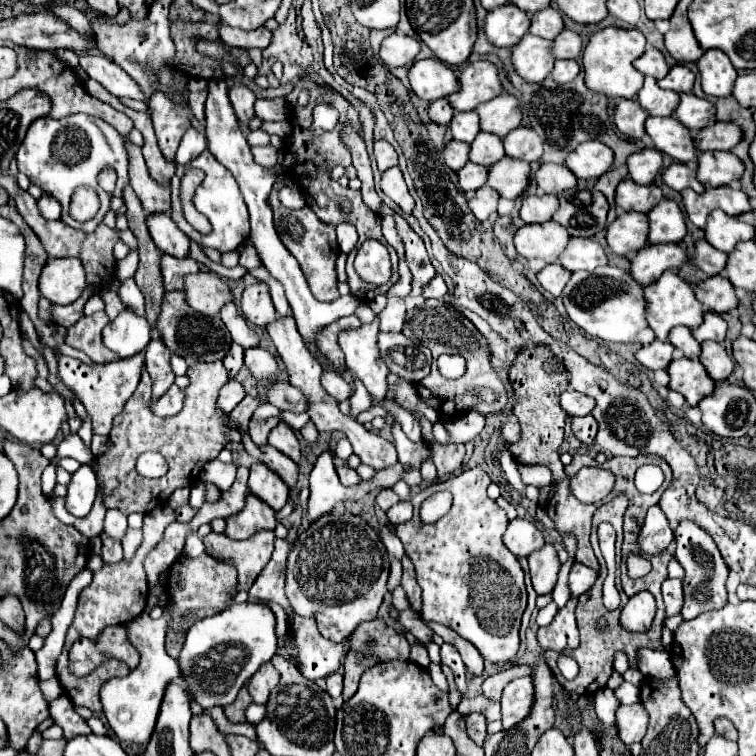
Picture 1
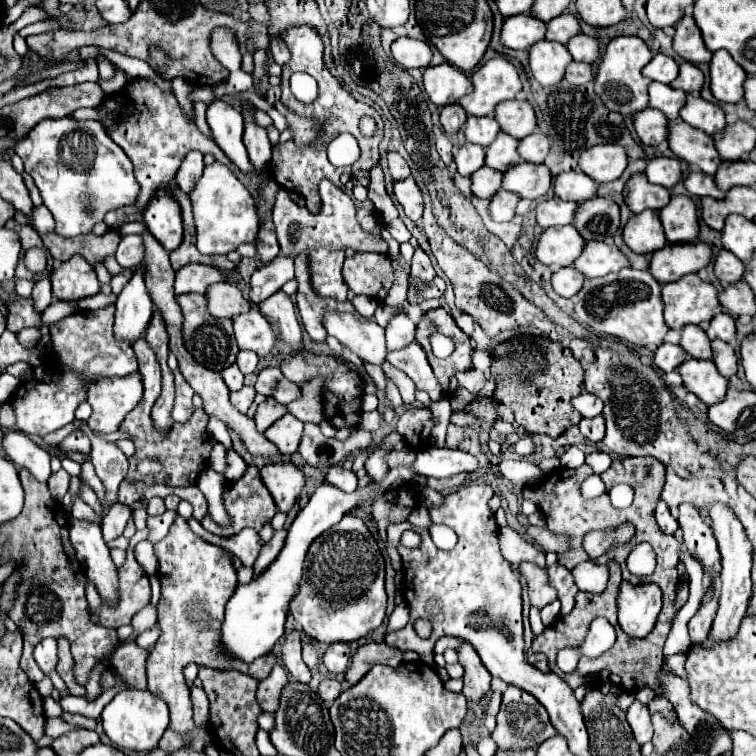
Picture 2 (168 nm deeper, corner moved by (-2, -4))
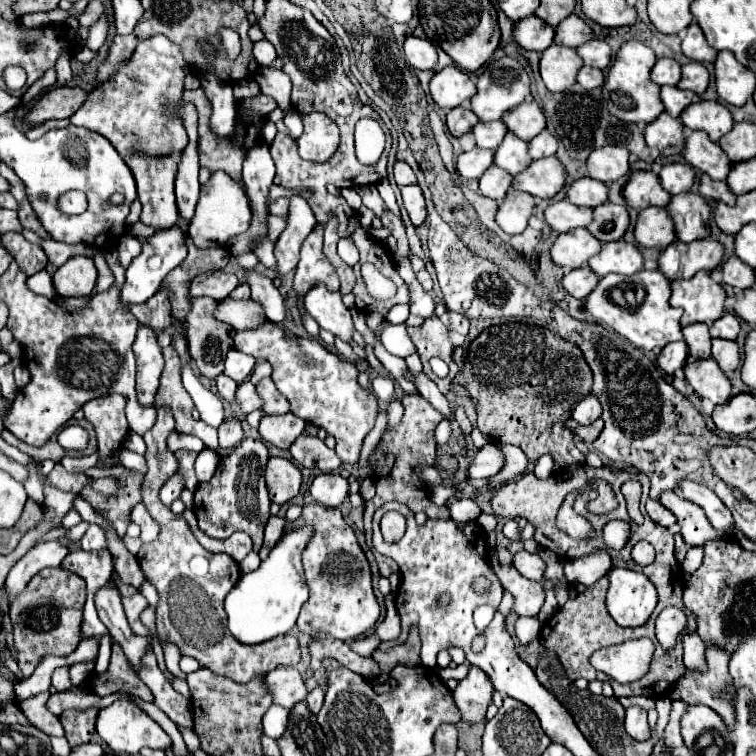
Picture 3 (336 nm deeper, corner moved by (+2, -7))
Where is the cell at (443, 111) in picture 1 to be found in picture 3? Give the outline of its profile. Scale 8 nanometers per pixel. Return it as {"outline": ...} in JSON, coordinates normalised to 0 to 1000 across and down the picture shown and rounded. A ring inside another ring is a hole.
{"outline":[[[602,142],[591,149],[591,168],[599,181],[610,181],[610,179],[620,176],[631,160],[634,157],[628,155],[628,149],[615,142]]]}

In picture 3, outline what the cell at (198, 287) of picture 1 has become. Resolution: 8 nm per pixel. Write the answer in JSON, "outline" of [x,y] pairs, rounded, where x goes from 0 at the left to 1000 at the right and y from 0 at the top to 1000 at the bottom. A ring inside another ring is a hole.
{"outline":[[[295,396],[287,401],[284,419],[295,427],[303,427],[308,435],[335,435],[351,425],[348,409],[337,398],[319,398],[319,396]]]}

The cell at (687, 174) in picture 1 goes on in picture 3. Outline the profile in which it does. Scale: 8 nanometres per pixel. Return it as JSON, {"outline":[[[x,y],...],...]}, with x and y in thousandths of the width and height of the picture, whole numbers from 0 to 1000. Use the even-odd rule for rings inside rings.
{"outline":[[[927,231],[925,258],[943,266],[956,266],[962,271],[972,271],[972,258],[964,253],[959,239],[943,239],[938,231]]]}

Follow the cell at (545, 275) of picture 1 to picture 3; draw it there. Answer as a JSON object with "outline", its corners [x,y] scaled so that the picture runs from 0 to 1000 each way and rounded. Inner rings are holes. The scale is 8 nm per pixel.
{"outline":[[[769,353],[769,356],[758,356],[758,358],[750,358],[742,369],[745,374],[745,382],[758,390],[761,396],[774,396],[790,377],[790,366],[784,364],[782,356],[776,353]]]}

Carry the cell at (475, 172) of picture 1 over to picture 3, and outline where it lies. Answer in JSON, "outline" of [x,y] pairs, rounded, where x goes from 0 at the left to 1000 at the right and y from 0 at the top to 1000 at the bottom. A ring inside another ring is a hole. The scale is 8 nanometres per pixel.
{"outline":[[[649,218],[634,237],[634,255],[639,261],[647,261],[647,263],[655,263],[655,266],[663,266],[673,247],[676,247],[676,231],[655,218]]]}

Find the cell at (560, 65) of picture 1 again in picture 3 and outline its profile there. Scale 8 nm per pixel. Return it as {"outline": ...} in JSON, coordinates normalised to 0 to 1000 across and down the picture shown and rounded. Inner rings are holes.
{"outline":[[[769,89],[763,97],[763,110],[771,112],[774,118],[787,118],[798,112],[798,97],[784,89]]]}

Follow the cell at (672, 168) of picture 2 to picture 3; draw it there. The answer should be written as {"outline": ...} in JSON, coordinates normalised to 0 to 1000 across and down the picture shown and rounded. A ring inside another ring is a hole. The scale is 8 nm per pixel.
{"outline":[[[882,216],[872,226],[872,239],[882,255],[896,258],[914,250],[919,239],[919,226],[909,216]]]}

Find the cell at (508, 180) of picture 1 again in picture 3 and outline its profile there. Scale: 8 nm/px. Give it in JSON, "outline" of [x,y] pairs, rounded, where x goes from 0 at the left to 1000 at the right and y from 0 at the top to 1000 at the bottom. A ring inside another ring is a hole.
{"outline":[[[734,208],[705,213],[694,226],[679,234],[679,247],[713,263],[734,261],[750,242],[750,229]]]}

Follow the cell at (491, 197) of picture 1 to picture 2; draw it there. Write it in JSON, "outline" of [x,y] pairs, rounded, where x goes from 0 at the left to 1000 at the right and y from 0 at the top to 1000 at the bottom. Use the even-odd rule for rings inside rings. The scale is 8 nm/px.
{"outline":[[[660,251],[652,262],[649,262],[649,272],[647,272],[647,283],[655,294],[673,294],[681,288],[681,275],[684,267],[689,262],[673,251]]]}

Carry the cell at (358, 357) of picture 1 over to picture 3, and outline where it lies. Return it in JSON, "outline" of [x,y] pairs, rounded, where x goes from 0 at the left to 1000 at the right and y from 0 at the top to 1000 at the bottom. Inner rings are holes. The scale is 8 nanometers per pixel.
{"outline":[[[427,377],[414,380],[403,393],[406,414],[425,435],[462,454],[467,448],[468,429],[463,410],[451,403],[451,390],[433,385]]]}

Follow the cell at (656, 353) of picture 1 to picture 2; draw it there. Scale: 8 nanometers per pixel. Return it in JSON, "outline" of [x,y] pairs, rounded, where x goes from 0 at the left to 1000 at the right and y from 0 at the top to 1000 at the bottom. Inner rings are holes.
{"outline":[[[874,455],[866,466],[866,484],[877,492],[890,492],[901,479],[909,476],[909,466],[898,455]]]}

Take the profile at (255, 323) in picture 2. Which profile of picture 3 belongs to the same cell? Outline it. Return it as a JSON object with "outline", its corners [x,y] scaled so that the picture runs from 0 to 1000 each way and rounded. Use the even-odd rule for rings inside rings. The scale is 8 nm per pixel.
{"outline":[[[351,425],[337,435],[313,438],[311,462],[335,470],[337,475],[353,476],[360,484],[360,501],[369,520],[385,533],[385,546],[440,575],[446,581],[443,597],[454,612],[475,610],[480,581],[496,562],[501,536],[493,520],[475,512],[470,480],[448,475],[419,448],[380,446],[374,435],[358,425]]]}

